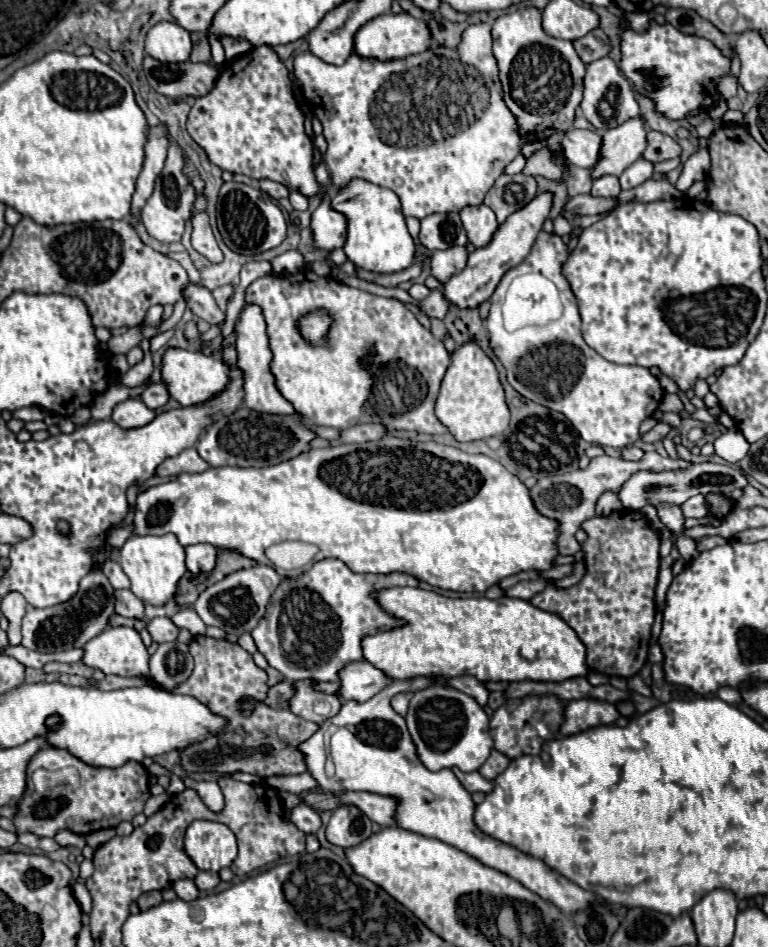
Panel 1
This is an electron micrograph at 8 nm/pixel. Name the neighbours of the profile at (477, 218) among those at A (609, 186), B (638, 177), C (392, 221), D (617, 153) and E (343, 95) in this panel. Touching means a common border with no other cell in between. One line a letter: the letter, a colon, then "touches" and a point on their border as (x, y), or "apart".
A: apart
B: apart
C: apart
D: apart
E: touches (469, 206)

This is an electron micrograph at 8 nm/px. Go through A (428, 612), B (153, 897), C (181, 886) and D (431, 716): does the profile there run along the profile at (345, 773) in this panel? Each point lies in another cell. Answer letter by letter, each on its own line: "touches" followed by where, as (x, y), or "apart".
A: touches (441, 676)
B: apart
C: apart
D: touches (417, 753)

